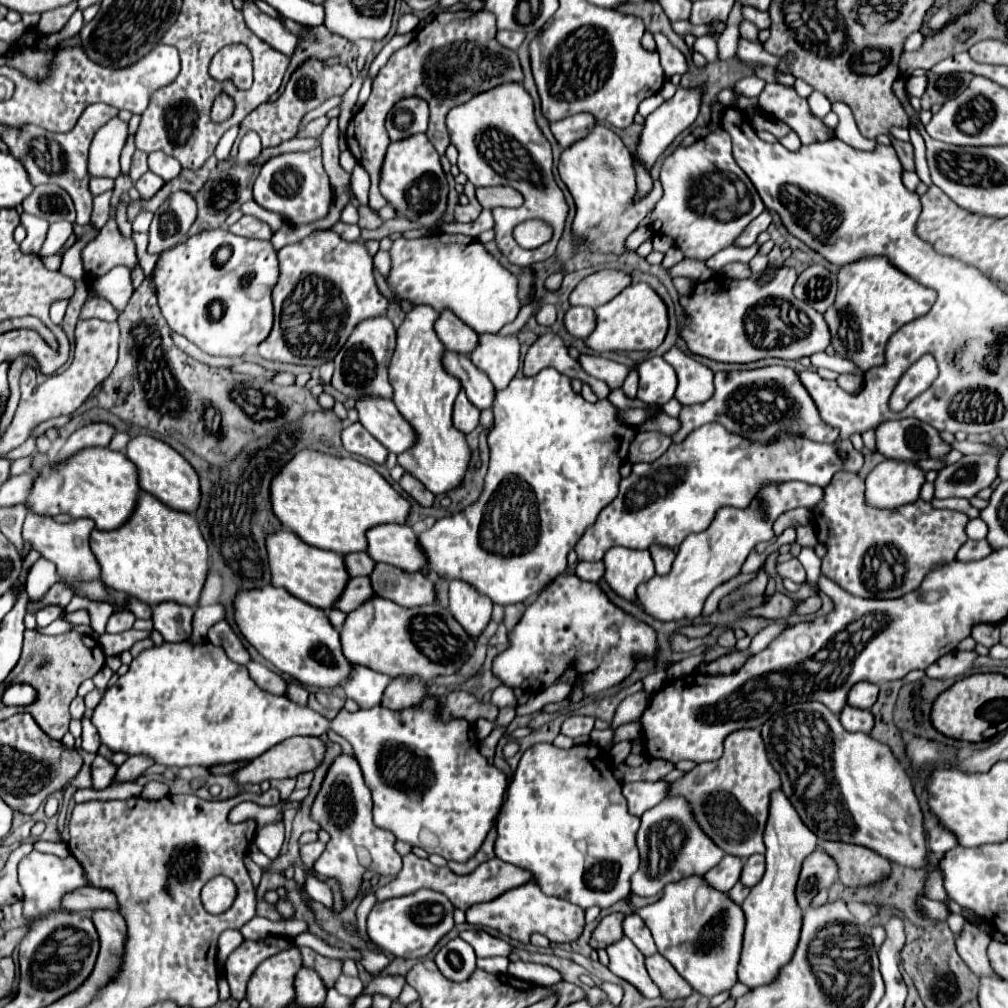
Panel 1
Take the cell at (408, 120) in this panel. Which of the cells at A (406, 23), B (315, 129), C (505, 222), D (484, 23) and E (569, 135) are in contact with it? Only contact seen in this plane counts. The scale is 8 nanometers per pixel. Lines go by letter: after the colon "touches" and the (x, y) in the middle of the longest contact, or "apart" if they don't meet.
A: apart
B: apart
C: apart
D: touches (396, 103)
E: apart

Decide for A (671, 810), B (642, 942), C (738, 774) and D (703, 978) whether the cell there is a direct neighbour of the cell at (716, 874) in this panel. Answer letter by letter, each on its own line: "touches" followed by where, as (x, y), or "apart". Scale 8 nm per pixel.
A: touches (713, 866)
B: apart
C: touches (734, 855)
D: touches (713, 887)

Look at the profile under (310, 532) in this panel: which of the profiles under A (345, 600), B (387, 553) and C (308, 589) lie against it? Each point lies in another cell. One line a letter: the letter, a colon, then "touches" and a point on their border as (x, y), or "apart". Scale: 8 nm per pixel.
A: apart
B: touches (378, 525)
C: touches (309, 544)

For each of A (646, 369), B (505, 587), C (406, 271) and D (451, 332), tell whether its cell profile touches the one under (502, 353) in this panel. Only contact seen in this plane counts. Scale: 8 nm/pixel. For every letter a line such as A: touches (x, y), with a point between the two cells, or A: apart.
A: apart
B: touches (505, 386)
C: touches (487, 332)
D: touches (476, 345)

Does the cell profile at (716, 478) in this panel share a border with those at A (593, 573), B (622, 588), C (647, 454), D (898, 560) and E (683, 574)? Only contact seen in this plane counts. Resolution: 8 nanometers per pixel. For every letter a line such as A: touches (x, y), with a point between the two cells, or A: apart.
A: touches (591, 561)
B: touches (623, 547)
C: touches (656, 459)
D: touches (832, 477)
E: touches (750, 502)

